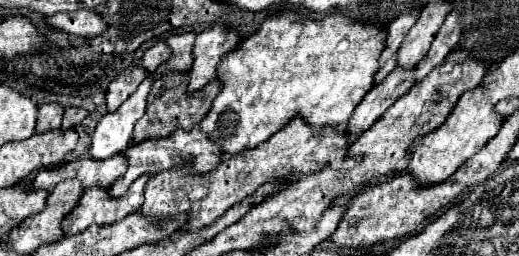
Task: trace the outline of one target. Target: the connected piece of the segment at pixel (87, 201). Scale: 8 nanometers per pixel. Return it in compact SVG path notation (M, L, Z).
M90 186L90 190L84 190L78 208L74 212L70 212L66 216L66 220L62 222L64 236L80 234L90 224L98 226L108 224L110 210L112 210L112 198L110 198L108 190L102 190L102 186Z

